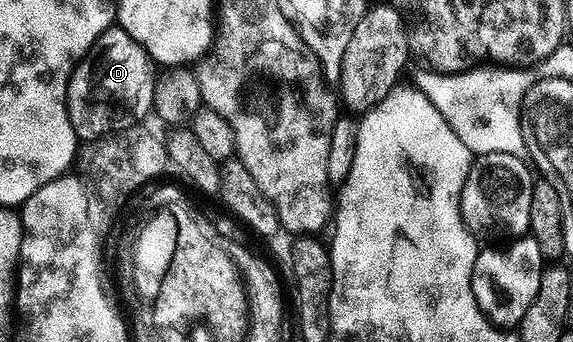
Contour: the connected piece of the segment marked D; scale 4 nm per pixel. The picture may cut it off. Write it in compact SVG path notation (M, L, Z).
M113 25L97 37L85 58L76 63L67 86L67 112L79 141L90 141L136 126L155 105L157 71L145 49L125 29Z

